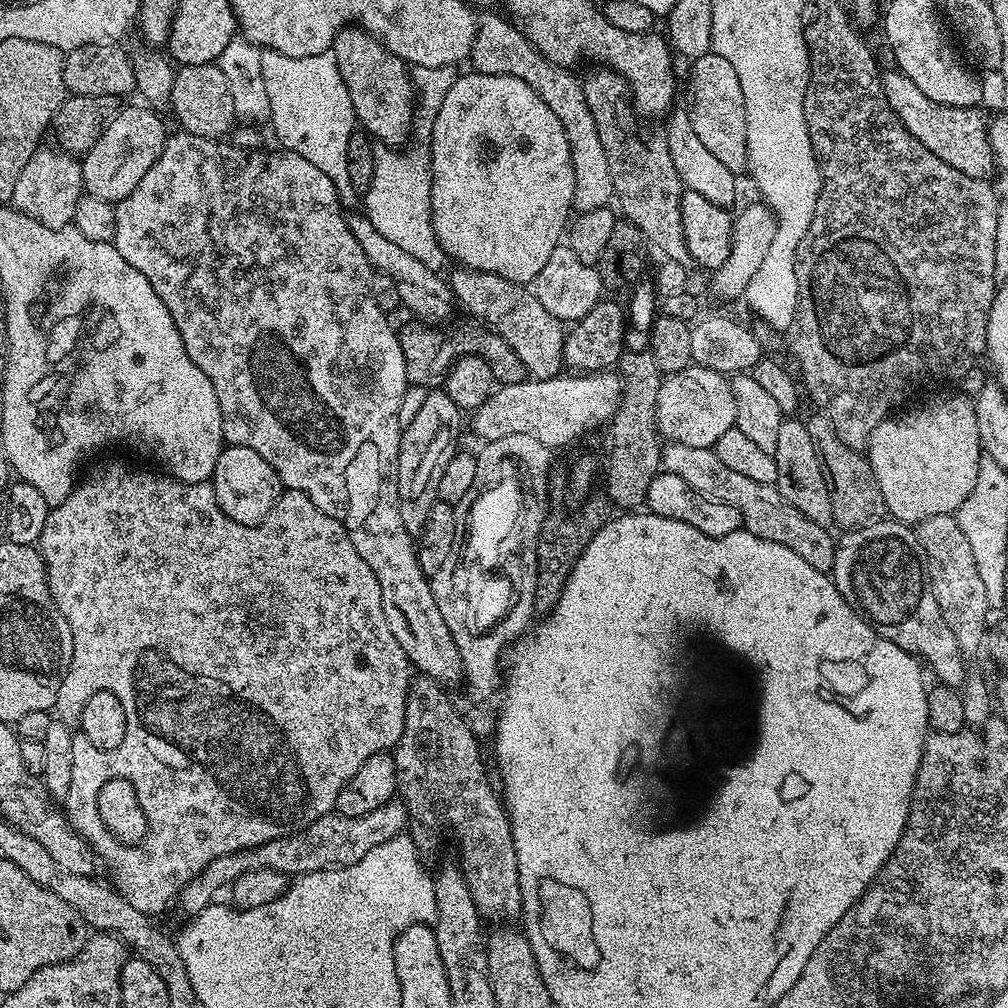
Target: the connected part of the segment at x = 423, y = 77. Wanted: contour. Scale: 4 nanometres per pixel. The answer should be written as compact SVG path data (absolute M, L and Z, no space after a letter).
M453 65L434 66L433 68L413 67L410 72L412 86L414 89L414 140L420 145L417 148L408 146L403 149L404 156L399 156L399 151L393 150L387 146L376 148L376 161L374 162L374 182L370 182L370 190L363 193L362 204L364 200L363 211L366 213L370 222L384 235L394 242L394 246L399 246L406 250L406 254L418 258L426 266L437 270L443 269L446 263L446 257L443 248L441 248L438 238L434 234L434 222L432 221L432 150L428 143L432 138L432 127L436 121L438 110L445 100L450 86L454 86L458 72Z

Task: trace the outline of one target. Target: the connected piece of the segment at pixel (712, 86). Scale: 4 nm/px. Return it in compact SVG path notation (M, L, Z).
M711 51L694 60L690 68L688 109L698 138L728 170L737 174L743 173L748 164L745 98L734 66L717 52Z

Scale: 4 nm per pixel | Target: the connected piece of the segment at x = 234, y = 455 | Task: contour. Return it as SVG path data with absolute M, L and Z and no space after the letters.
M237 444L225 447L218 454L218 462L212 471L210 483L216 495L217 506L239 524L260 524L262 518L270 514L282 491L274 466L270 466L270 462L262 458L262 454L254 454L254 450Z

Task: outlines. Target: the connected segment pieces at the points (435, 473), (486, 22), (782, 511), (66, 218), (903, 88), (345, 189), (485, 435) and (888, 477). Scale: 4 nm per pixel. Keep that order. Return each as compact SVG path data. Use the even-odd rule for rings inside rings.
M432 390L429 391L426 402L421 406L418 414L411 419L411 423L402 428L396 481L400 495L402 522L408 532L419 534L422 526L426 526L426 518L430 510L438 503L438 482L442 482L442 470L446 470L446 462L450 462L452 455L458 451L456 439L460 436L460 416L462 416L462 409L449 398L447 392Z
M503 15L483 16L479 17L476 25L476 37L470 57L471 67L482 74L513 76L526 82L526 86L530 86L530 90L534 90L538 98L542 98L542 102L546 102L546 106L554 110L554 118L558 118L558 122L562 122L564 127L566 142L570 146L570 162L574 166L573 209L582 213L605 207L614 196L610 182L610 165L606 163L606 150L602 150L590 106L586 106L581 77L576 77L572 73L575 71L563 64L550 62L524 37L519 27Z
M665 443L662 468L670 474L678 474L678 478L685 479L690 486L694 486L694 490L698 490L706 498L717 500L726 506L734 506L734 510L738 510L740 515L743 531L758 538L766 538L766 542L778 542L794 550L798 558L810 562L814 570L831 573L837 546L834 536L832 540L833 533L818 526L818 522L810 522L810 518L806 518L802 510L794 510L794 506L790 506L773 485L753 482L751 478L729 470L712 448Z
M36 151L30 162L26 162L26 170L18 174L18 182L14 182L14 194L10 204L31 220L37 220L48 228L66 228L72 224L76 203L80 201L84 192L81 161L67 152L44 151Z
M885 71L882 76L886 102L909 134L918 138L918 142L922 142L930 154L938 154L946 166L954 166L954 170L962 170L962 174L970 178L988 180L991 172L994 172L992 147L988 141L989 117L984 117L979 107L959 108L934 102L926 98L926 94L922 94L922 90L918 90L918 86L914 86L904 72L891 71Z
M264 50L262 78L266 78L266 94L270 94L270 128L280 139L279 147L306 158L310 166L318 166L318 170L334 182L341 205L349 206L355 200L357 203L358 194L354 186L350 186L350 174L346 170L346 146L358 121L331 50L306 58Z
M608 370L595 374L561 374L551 380L528 378L523 383L497 387L482 407L471 413L472 428L487 442L510 434L530 434L549 450L576 440L591 424L611 421L619 406L621 378Z
M948 396L945 400L936 400L921 408L911 408L889 416L872 431L866 455L876 475L876 484L880 487L887 515L915 526L926 518L953 515L962 506L962 502L966 502L970 490L974 490L974 482L978 482L982 449L976 405L969 397L967 400L964 396Z

